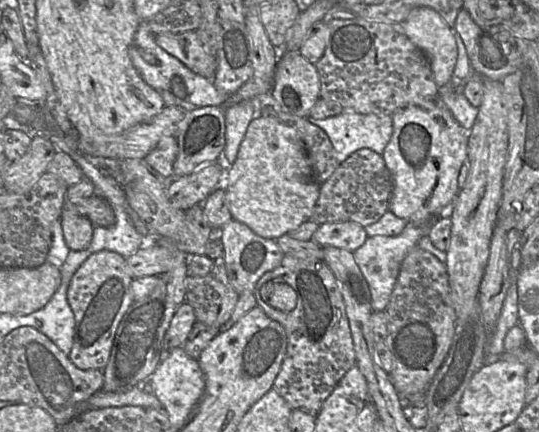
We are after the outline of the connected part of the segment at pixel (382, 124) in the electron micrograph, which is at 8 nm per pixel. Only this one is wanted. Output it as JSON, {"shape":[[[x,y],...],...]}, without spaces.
{"shape":[[[343,111],[337,116],[311,121],[328,135],[334,149],[335,158],[339,163],[342,163],[352,153],[360,149],[368,148],[382,154],[393,134],[393,115]]]}

